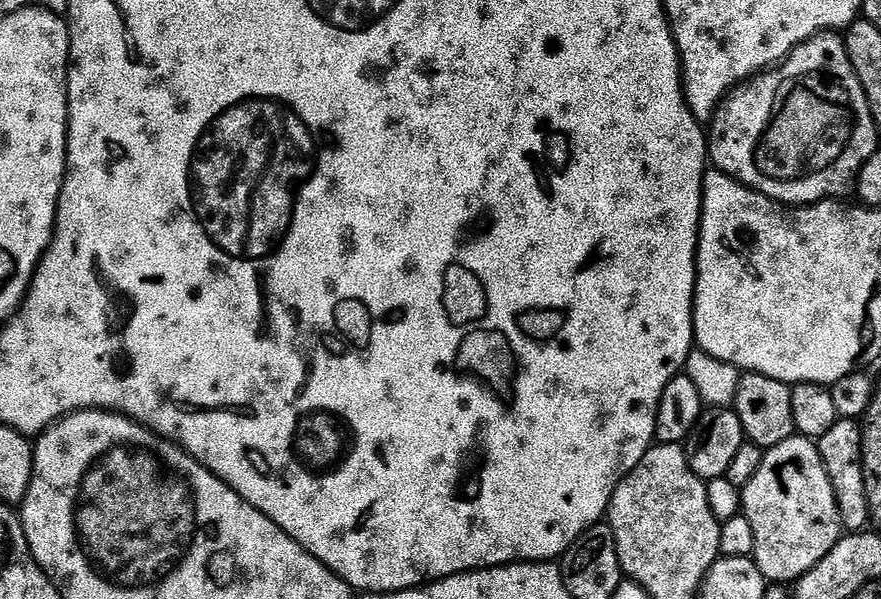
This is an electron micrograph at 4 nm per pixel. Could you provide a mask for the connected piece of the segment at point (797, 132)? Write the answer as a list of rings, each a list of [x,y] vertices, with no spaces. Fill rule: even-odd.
[[[798,92],[788,102],[784,112],[780,112],[780,106],[776,106],[774,112],[770,112],[770,122],[768,122],[770,140],[768,140],[766,154],[764,154],[764,146],[762,146],[760,158],[766,158],[766,160],[760,160],[760,168],[766,170],[768,174],[774,174],[774,176],[786,176],[786,174],[794,172],[798,158],[806,150],[806,146],[814,142],[816,136],[834,134],[836,128],[852,128],[854,124],[859,125],[859,113],[856,113],[856,107],[830,108],[830,106],[822,104],[820,100],[816,100],[814,96],[810,96],[806,92]],[[772,140],[778,140],[778,144],[772,144]],[[784,164],[788,164],[788,166],[784,166]]]

